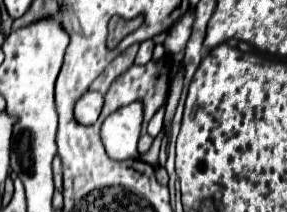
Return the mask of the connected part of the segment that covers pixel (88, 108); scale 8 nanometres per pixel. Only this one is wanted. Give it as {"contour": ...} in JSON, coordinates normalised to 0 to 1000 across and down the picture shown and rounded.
{"contour":[[[303,429],[268,486],[261,486],[261,561],[282,590],[317,590],[338,571],[359,505],[359,448],[338,429]]]}

